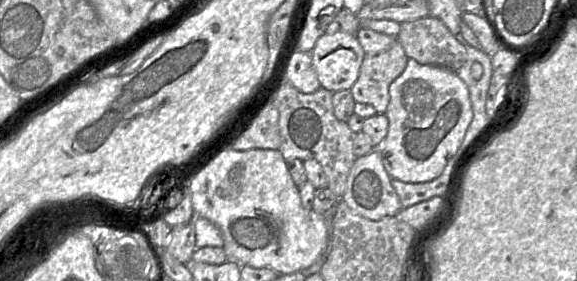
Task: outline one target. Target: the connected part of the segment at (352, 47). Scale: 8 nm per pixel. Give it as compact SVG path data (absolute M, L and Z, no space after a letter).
M324 34L311 52L312 66L322 88L331 92L351 89L366 53L356 35Z

